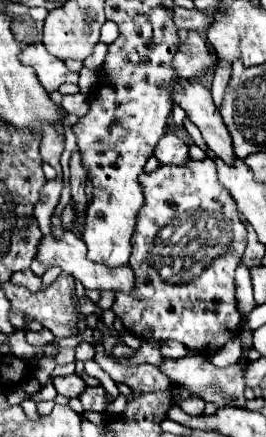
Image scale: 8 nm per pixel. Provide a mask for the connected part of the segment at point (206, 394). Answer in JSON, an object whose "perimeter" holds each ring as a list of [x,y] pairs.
{"perimeter":[[[201,353],[197,355],[185,355],[181,359],[163,359],[163,363],[159,365],[161,373],[169,377],[169,381],[181,389],[187,389],[191,395],[201,397],[205,403],[213,403],[215,407],[223,407],[223,405],[233,405],[233,407],[243,407],[245,405],[245,397],[243,397],[243,389],[245,389],[245,381],[243,381],[243,371],[241,365],[231,365],[225,369],[219,369],[215,365],[209,363],[209,359]]]}

